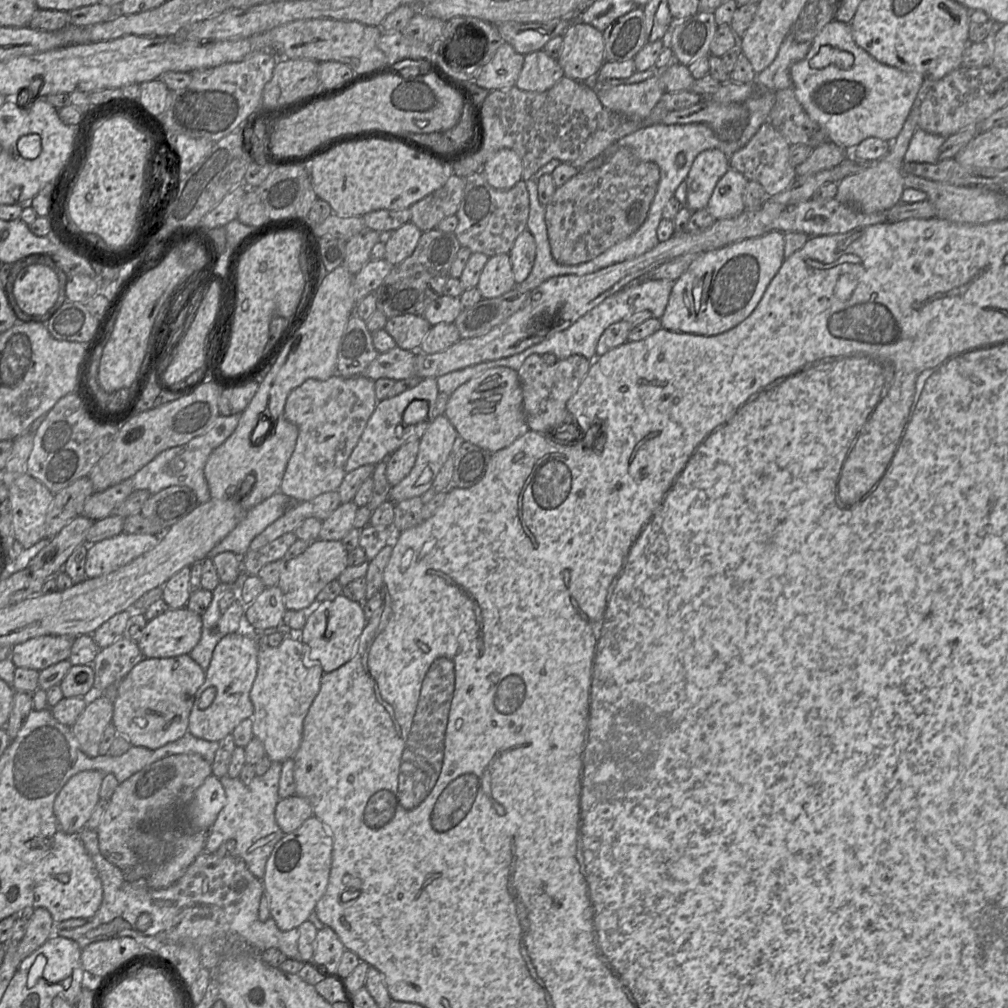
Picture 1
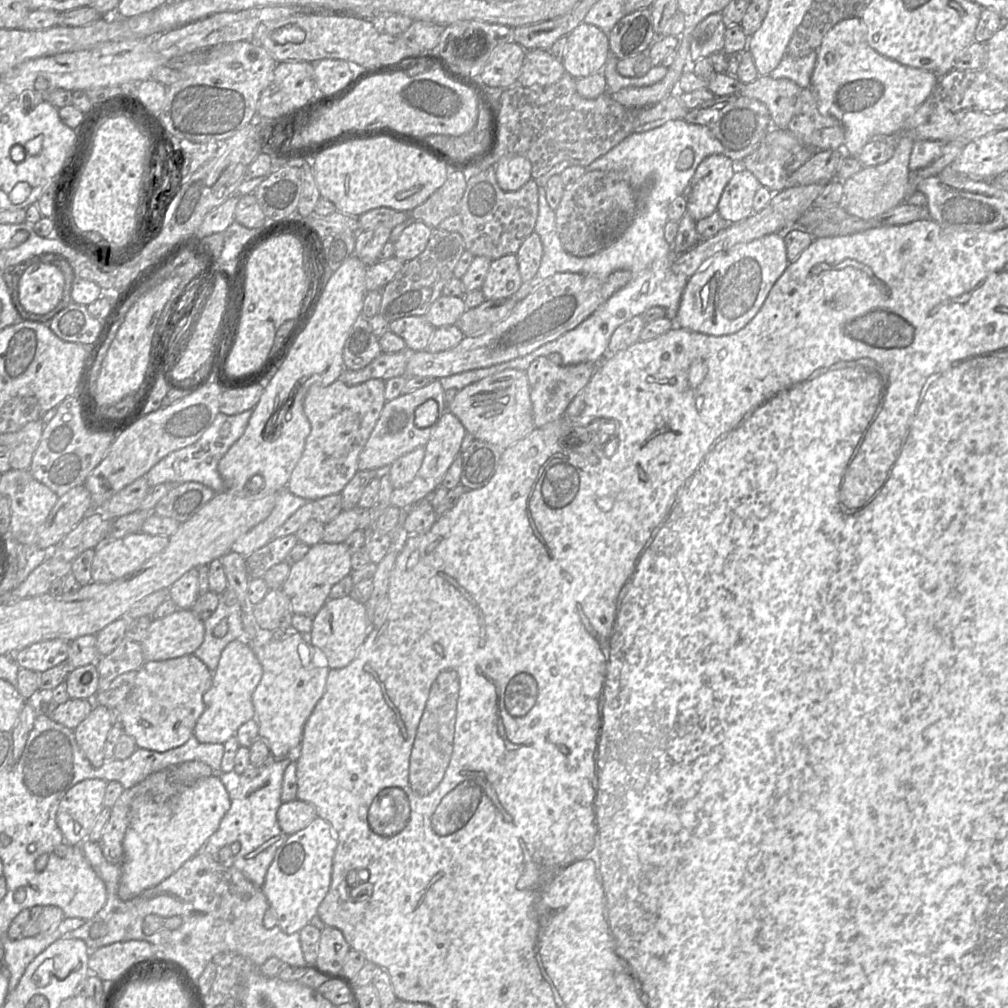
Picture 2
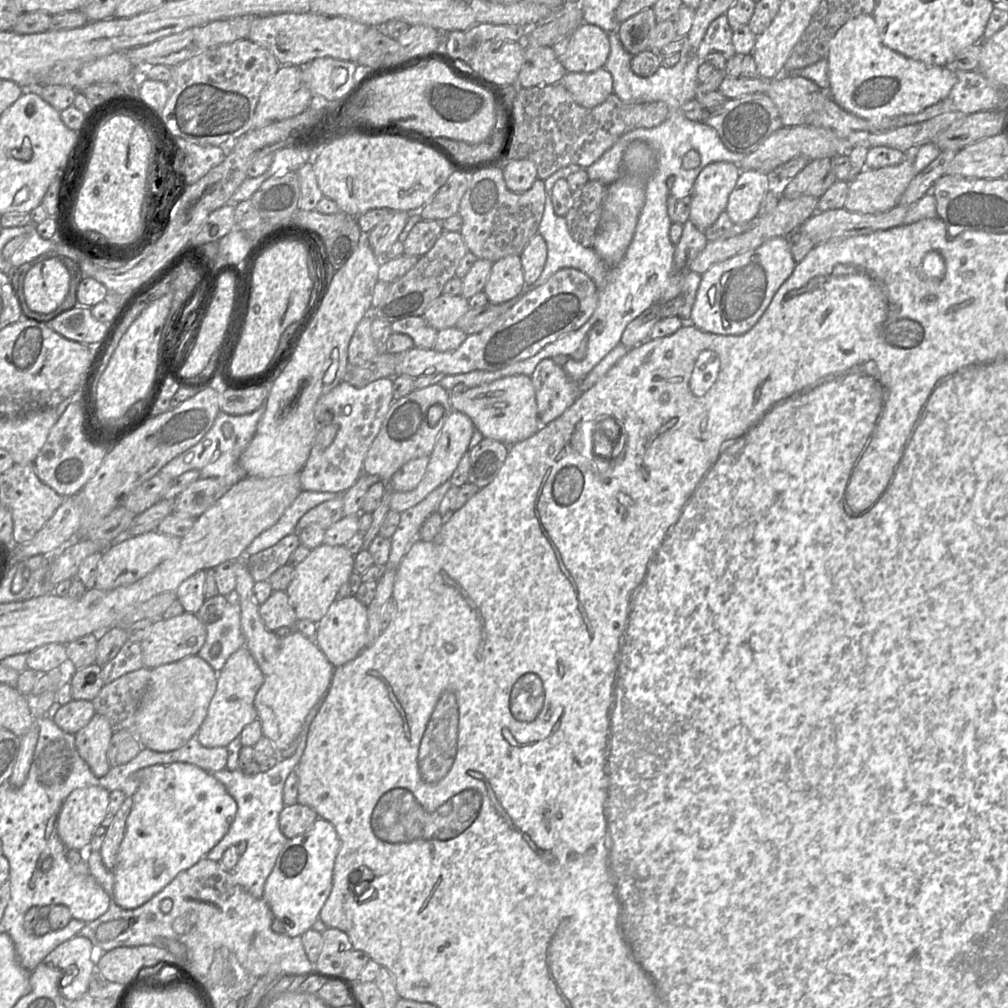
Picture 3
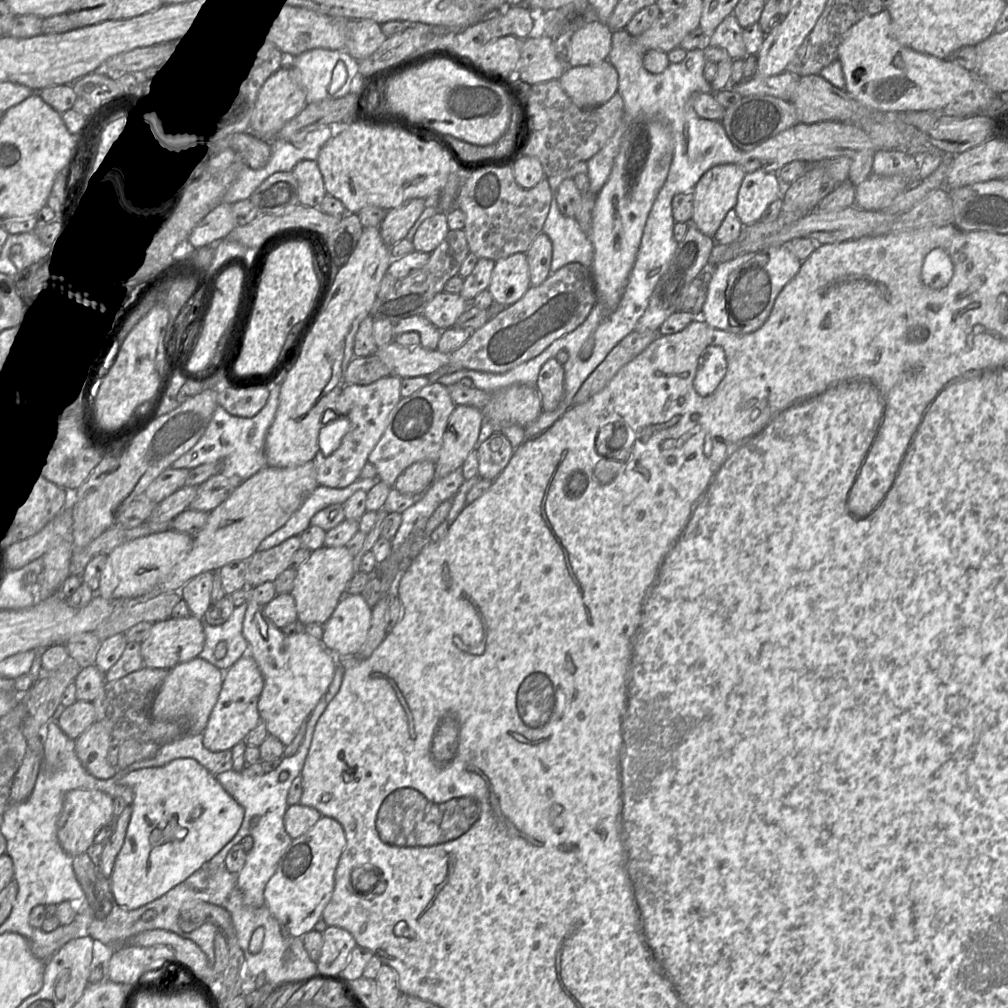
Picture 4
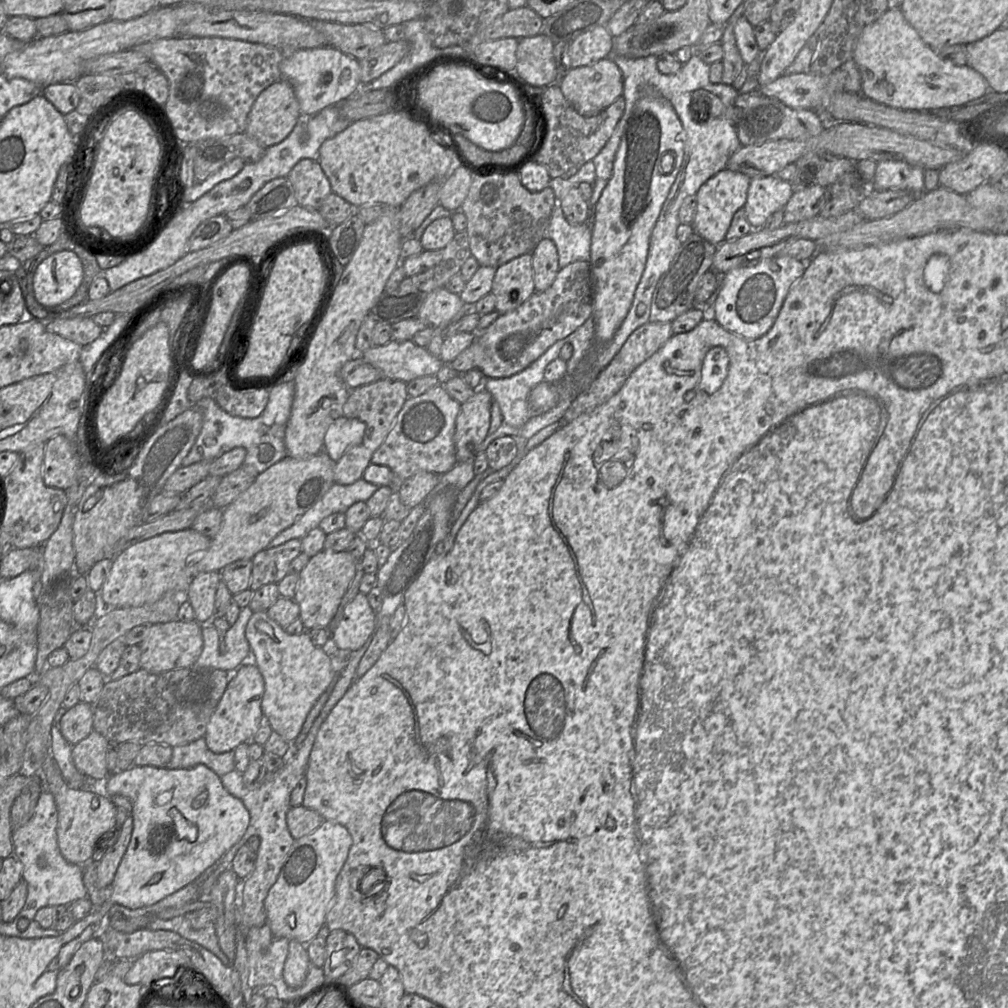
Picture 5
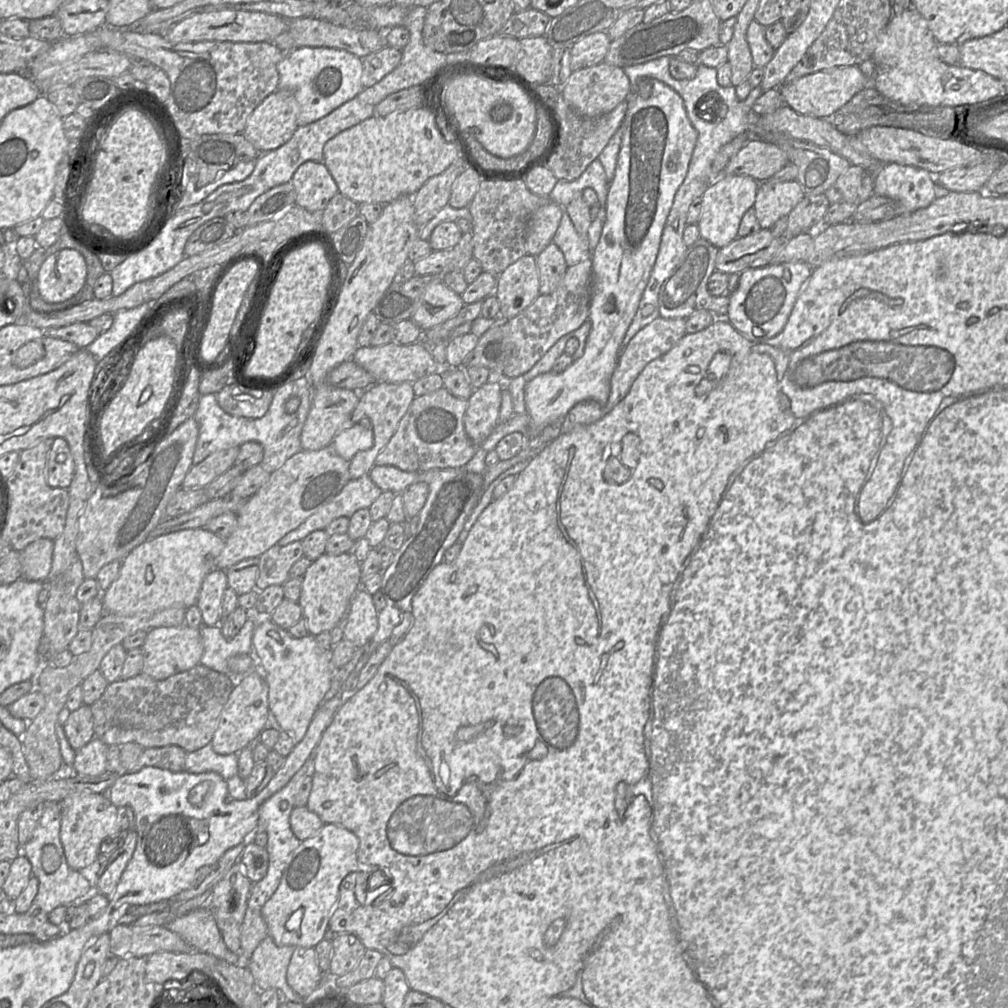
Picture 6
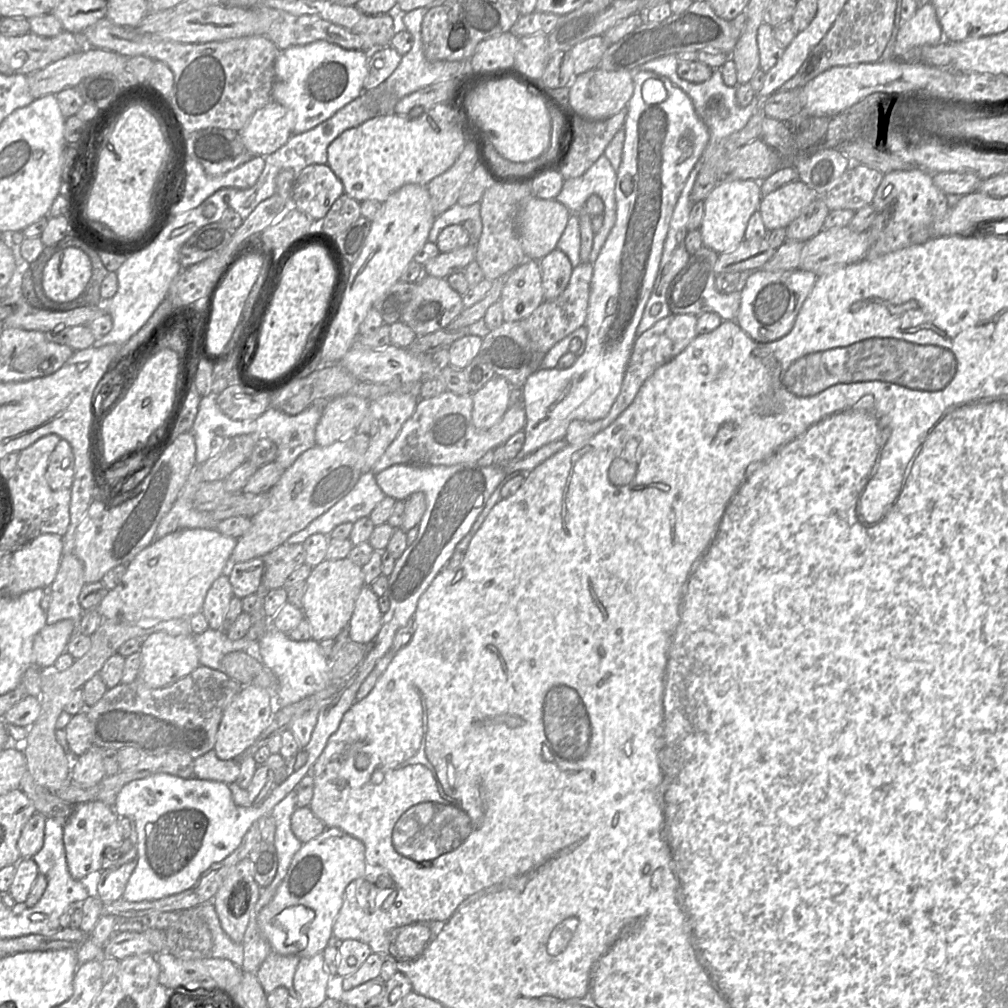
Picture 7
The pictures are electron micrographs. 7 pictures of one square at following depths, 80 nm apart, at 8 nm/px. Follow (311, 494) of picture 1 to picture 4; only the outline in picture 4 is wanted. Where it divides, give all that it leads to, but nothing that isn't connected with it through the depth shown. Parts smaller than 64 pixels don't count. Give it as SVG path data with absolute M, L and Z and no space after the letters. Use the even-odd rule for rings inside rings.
M388 375L368 385L346 384L334 401L334 412L350 421L350 430L342 438L339 447L325 456L317 451L313 462L320 486L345 488L354 483L368 462L368 456L379 442L388 423L391 411L402 398L401 378Z

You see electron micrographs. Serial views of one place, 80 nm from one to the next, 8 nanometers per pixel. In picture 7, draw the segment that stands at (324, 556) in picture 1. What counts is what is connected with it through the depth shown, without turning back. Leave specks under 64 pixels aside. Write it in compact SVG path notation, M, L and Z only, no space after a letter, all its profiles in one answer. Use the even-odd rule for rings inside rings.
M348 557L339 560L325 559L312 568L305 582L302 611L310 625L312 639L317 642L327 638L335 639L348 625L356 599L366 585L362 567Z

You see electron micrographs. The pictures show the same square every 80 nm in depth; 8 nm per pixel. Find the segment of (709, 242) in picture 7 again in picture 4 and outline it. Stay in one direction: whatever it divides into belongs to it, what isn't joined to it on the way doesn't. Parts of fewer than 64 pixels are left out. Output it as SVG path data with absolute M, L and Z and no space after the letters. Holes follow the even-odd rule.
M737 164L717 165L705 172L696 184L691 223L711 238L726 214L734 209L745 172Z

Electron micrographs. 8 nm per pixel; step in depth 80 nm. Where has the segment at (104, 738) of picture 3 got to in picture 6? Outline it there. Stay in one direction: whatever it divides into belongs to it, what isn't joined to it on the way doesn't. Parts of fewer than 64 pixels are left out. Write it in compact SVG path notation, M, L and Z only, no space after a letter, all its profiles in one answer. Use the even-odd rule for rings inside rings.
M94 737L76 751L71 770L75 774L100 776L107 772L108 745Z

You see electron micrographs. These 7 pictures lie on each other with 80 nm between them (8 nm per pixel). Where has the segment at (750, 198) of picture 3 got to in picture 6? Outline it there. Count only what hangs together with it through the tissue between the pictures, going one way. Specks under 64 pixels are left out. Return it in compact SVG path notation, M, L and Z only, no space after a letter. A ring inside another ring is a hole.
M796 180L760 183L753 209L762 229L769 229L780 218L787 217L805 193Z

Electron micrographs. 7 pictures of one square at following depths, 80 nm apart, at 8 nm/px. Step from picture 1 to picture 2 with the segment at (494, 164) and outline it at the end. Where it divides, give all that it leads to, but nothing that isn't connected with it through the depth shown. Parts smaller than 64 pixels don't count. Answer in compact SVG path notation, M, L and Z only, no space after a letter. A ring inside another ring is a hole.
M519 155L503 156L494 169L497 183L505 192L514 192L532 179L530 161Z

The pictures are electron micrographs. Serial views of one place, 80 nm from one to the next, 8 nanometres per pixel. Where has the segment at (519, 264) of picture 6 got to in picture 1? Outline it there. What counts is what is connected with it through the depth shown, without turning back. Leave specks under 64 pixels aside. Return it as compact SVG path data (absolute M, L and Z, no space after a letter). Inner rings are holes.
M498 254L489 257L477 284L482 298L499 297L514 289L515 286L516 282L509 254Z

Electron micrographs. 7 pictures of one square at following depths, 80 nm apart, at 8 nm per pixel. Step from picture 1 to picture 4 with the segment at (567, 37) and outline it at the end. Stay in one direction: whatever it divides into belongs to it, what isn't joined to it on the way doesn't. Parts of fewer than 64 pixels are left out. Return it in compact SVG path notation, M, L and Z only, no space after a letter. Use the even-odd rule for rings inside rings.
M599 21L589 23L571 36L569 67L596 65L607 60L612 31Z

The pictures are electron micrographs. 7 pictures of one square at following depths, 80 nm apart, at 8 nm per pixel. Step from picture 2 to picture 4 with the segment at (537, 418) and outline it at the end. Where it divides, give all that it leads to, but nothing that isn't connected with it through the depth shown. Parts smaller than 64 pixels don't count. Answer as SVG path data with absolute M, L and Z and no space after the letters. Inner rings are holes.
M555 358L547 360L539 372L536 389L544 412L554 411L564 395L564 368Z

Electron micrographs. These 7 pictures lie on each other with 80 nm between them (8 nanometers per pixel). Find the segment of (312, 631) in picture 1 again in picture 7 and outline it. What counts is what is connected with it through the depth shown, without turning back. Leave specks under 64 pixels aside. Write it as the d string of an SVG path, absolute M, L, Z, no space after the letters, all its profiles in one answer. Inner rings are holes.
M369 585L361 589L348 627L348 638L352 642L369 644L381 629L382 613L378 603L379 597Z

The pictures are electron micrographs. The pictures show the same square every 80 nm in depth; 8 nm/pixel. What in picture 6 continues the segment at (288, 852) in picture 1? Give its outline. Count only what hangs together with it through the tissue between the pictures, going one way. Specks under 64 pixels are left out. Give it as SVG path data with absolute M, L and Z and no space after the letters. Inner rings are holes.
M324 823L315 835L301 841L290 856L276 891L261 910L268 935L277 946L314 948L329 936L329 918L338 900L340 884L349 873L358 869L358 847L359 839L353 832L331 823Z

